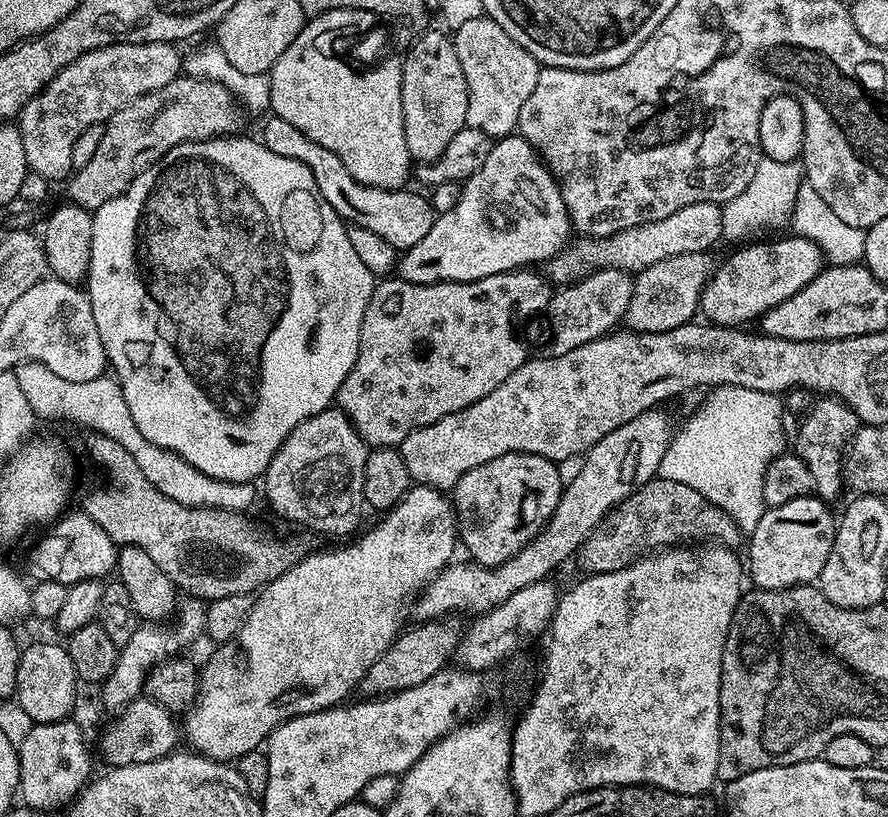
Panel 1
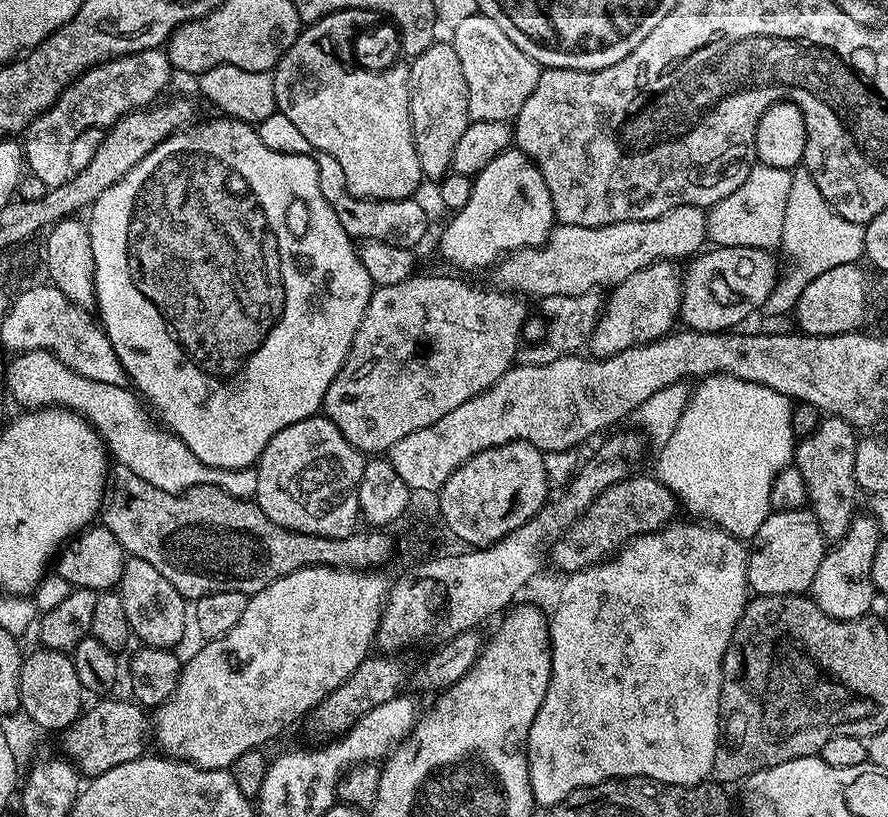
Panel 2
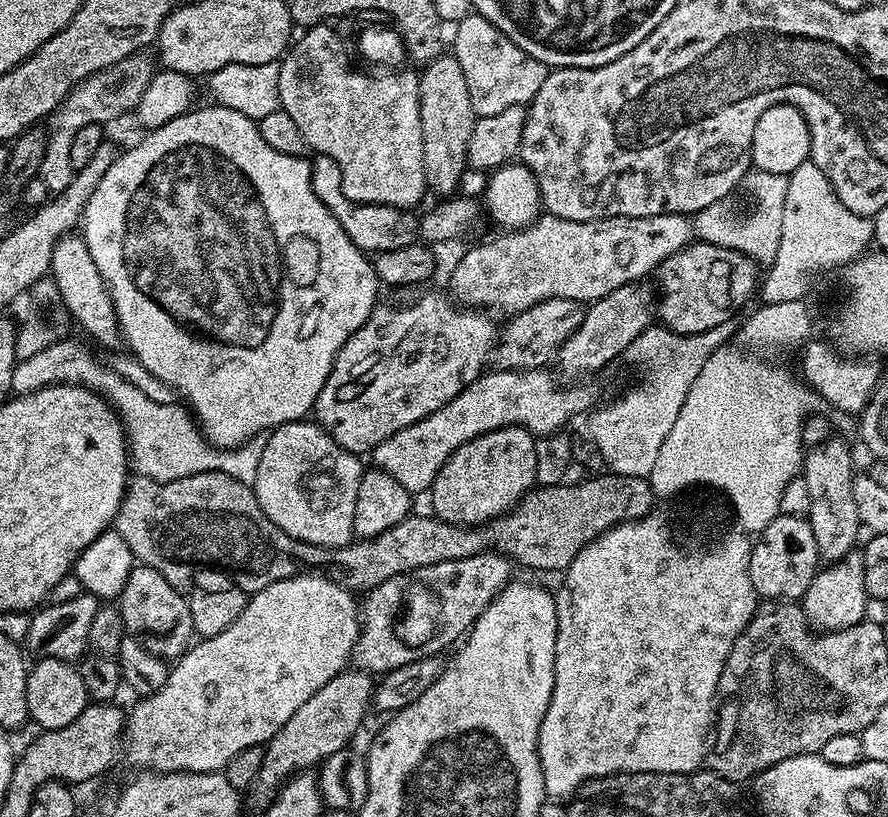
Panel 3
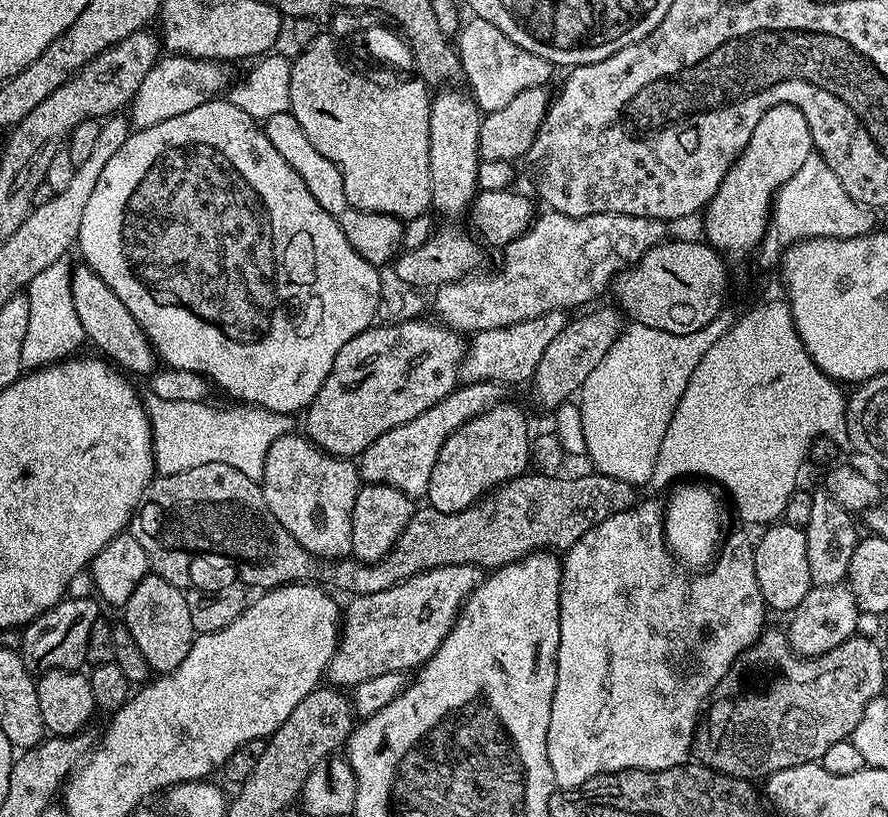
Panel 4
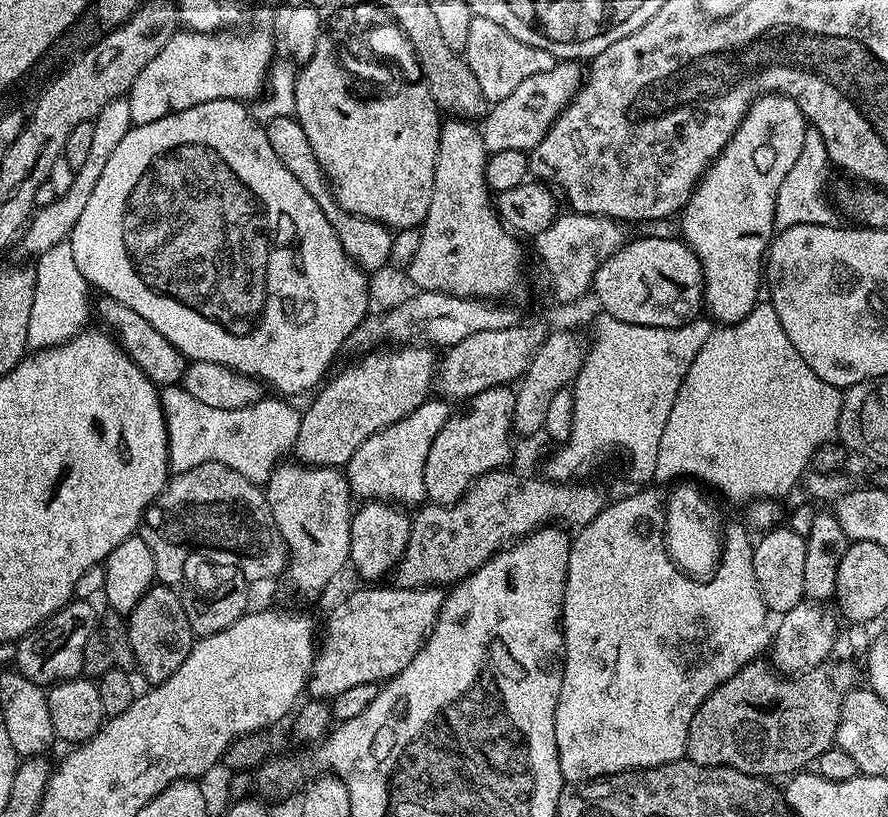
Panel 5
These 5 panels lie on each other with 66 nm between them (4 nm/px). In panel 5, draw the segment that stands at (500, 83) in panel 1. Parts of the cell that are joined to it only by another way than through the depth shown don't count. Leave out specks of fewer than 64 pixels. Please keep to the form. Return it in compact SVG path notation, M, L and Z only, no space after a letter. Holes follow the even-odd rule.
M473 16L470 22L470 35L466 37L462 55L468 61L470 70L474 70L474 78L478 78L478 86L489 105L497 104L520 83L526 82L526 78L542 74L558 62L546 50L538 50L538 46L526 46L526 42L518 42L518 38L514 38L514 34L506 34L506 30L498 26L498 22L490 22L490 18L481 16Z

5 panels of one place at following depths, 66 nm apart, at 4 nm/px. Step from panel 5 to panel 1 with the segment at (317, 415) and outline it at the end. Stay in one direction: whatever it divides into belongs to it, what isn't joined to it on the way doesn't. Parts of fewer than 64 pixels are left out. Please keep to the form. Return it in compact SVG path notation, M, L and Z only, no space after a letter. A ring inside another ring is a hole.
M537 271L503 272L474 282L411 284L408 280L384 278L377 283L362 318L358 358L335 398L365 444L372 448L399 446L414 430L430 426L438 418L478 402L478 398L486 398L490 390L498 390L529 359L530 352L524 349L520 337L524 320L539 312L541 315L554 291L543 275L534 272Z

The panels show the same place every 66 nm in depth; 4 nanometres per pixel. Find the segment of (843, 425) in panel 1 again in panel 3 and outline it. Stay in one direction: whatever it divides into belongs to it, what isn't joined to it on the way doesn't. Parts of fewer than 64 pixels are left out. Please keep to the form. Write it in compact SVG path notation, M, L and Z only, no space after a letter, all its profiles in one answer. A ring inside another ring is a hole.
M831 438L817 448L807 449L802 460L802 475L810 494L810 514L806 519L810 530L814 530L814 546L819 559L835 562L849 556L861 539L862 525L854 504L852 452L847 442Z

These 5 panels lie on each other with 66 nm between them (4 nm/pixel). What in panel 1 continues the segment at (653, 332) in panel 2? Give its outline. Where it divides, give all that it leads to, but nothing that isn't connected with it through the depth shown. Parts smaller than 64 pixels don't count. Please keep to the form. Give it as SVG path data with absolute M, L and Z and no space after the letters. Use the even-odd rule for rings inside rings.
M711 251L674 254L674 258L654 262L654 266L646 266L641 272L635 273L632 297L622 321L623 327L630 332L658 334L693 323L700 306L702 290L714 271L712 255Z

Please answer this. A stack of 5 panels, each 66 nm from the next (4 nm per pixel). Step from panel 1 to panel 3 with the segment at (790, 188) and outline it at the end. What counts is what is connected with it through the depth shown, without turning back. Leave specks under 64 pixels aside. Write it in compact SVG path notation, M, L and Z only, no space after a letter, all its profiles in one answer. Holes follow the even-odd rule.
M759 170L753 171L752 176L752 212L739 212L736 208L727 208L727 203L711 204L698 210L692 217L692 235L701 244L714 246L748 246L744 244L770 244L776 246L781 241L782 213L785 208L788 176L770 174Z

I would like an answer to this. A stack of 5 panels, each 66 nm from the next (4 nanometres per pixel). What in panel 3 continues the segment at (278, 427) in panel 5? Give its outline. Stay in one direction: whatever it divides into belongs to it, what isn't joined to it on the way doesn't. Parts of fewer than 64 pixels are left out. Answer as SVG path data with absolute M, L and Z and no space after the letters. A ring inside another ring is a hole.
M57 339L56 343L38 354L33 354L31 358L17 360L12 392L17 396L25 396L52 384L70 383L99 390L104 399L115 408L120 423L124 426L124 434L128 437L131 467L139 475L165 484L171 480L186 478L190 474L224 472L249 486L254 482L258 458L262 458L264 449L263 439L253 438L247 444L241 444L239 448L231 450L212 447L200 431L195 415L183 403L163 405L152 402L138 387L124 381L112 370L104 372L103 366L92 360L90 353L76 352L76 344L72 340Z

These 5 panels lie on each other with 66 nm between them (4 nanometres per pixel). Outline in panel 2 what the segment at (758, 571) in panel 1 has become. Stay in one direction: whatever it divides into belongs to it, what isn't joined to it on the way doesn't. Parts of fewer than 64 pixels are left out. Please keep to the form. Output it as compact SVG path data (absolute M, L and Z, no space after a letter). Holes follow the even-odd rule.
M807 507L798 510L786 510L785 512L773 511L766 518L766 522L762 522L762 526L758 530L758 534L754 538L754 543L748 553L748 587L757 596L798 596L807 593L814 582L814 574L818 574L818 566L822 562L825 551L826 541L818 524L818 518L814 518L814 514Z

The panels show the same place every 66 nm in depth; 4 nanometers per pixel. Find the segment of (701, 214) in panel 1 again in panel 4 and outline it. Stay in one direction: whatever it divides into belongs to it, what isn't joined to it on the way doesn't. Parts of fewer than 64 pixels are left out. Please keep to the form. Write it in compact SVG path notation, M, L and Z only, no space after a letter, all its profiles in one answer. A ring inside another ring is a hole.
M544 210L544 213L537 215L531 226L520 236L514 238L510 243L503 245L504 261L500 264L497 272L484 272L485 270L477 270L460 280L455 280L449 284L441 284L435 289L434 295L430 300L431 311L436 311L435 319L441 324L445 324L447 328L454 329L455 332L461 334L475 334L485 332L486 330L498 330L502 326L514 326L518 322L526 322L530 318L538 318L542 314L546 314L550 310L569 310L568 308L576 308L579 304L588 304L600 291L607 289L612 281L616 279L619 272L625 268L637 264L646 254L646 250L650 250L655 244L661 243L666 236L666 224L662 220L647 220L646 218L638 218L630 214L606 214L605 212L595 212L589 216L582 218L574 218L566 214L558 214L551 210Z

